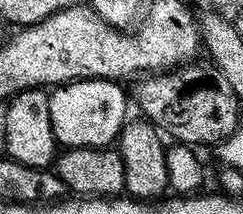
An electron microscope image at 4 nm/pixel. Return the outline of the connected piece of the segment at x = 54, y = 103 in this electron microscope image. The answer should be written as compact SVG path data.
M83 78L77 82L65 82L63 86L57 86L49 93L48 99L50 100L50 124L54 128L54 136L56 137L57 143L61 147L67 148L69 146L98 146L101 148L108 148L113 145L120 136L121 130L125 127L126 119L129 117L128 114L128 102L130 106L130 98L124 95L124 90L119 81L111 78Z

